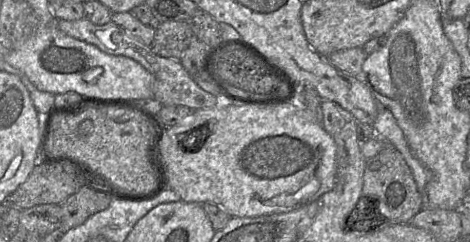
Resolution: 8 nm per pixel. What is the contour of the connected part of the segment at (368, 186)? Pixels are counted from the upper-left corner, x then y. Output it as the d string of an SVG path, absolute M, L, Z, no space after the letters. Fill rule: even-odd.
M389 141L381 151L366 160L363 176L363 196L376 200L386 221L408 223L423 208L423 196L418 190L413 173L402 154Z

